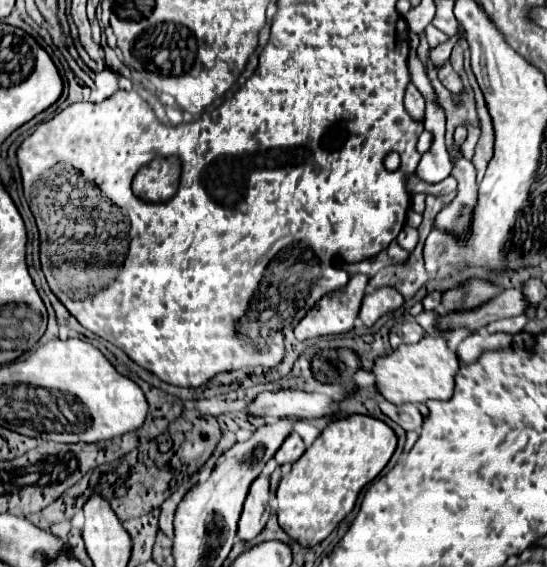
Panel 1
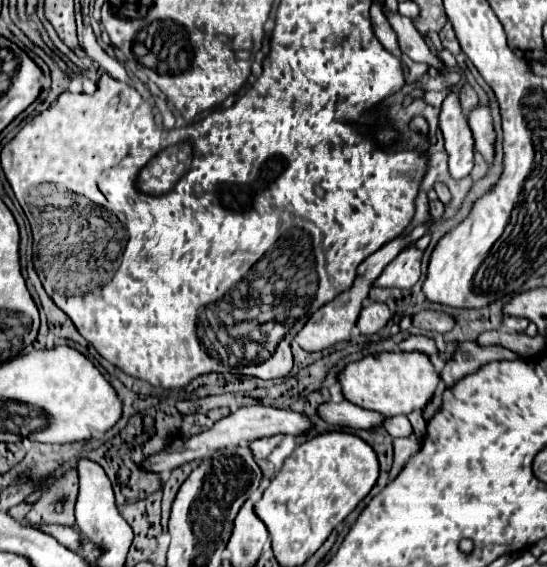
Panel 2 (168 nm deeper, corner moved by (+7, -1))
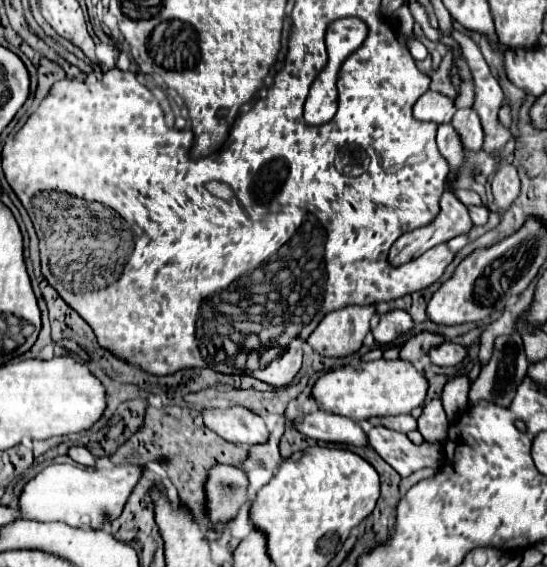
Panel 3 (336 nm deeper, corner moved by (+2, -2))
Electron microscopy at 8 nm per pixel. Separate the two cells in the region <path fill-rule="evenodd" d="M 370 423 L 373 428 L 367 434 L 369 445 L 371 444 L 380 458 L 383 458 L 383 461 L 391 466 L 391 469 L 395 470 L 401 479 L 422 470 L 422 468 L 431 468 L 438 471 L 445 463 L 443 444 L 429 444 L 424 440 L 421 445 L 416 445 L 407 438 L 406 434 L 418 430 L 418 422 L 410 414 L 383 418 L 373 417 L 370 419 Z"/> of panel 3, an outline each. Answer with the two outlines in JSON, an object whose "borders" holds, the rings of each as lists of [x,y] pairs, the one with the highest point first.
{"borders":[[[[410,414],[397,415],[394,417],[373,417],[370,419],[372,426],[386,426],[390,427],[391,430],[408,434],[414,430],[418,430],[417,420]]],[[[380,425],[373,426],[367,437],[369,445],[401,479],[422,468],[438,471],[445,463],[443,444],[429,444],[424,440],[421,445],[416,445],[402,432]]]]}

